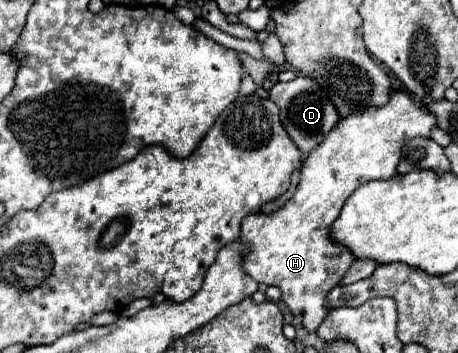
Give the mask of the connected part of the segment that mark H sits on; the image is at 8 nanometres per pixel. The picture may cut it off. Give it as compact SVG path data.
M392 91L386 105L380 109L364 109L350 113L348 117L342 117L336 123L336 129L324 137L320 143L320 149L314 149L302 163L300 169L300 185L296 187L294 197L280 207L274 213L250 213L242 221L242 237L240 241L250 245L250 253L244 259L244 271L252 275L262 285L274 285L282 291L282 299L290 307L294 315L302 313L302 325L308 331L316 331L318 325L324 321L328 309L324 307L324 299L328 291L336 285L340 285L340 279L348 271L348 267L354 263L352 253L346 249L334 245L330 241L330 225L340 215L342 205L346 199L364 183L374 179L390 179L396 175L396 167L402 157L402 147L412 137L430 137L430 131L438 125L438 119L428 107L418 103L414 97L410 97L404 91Z

